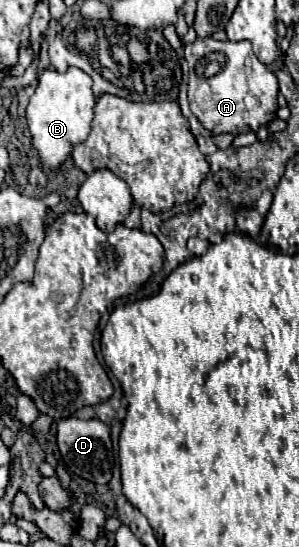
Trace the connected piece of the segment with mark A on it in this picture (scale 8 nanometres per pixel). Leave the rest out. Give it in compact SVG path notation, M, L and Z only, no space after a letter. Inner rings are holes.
M199 38L185 44L183 56L189 64L189 102L197 120L213 134L257 132L277 112L277 78L257 60L247 40L229 42Z

